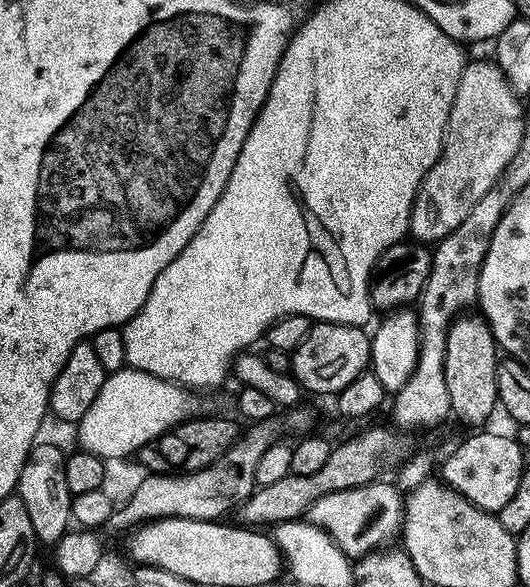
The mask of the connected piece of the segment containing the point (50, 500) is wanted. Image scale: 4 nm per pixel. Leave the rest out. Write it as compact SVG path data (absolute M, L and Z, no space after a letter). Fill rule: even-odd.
M35 442L34 448L28 453L24 469L20 469L16 493L20 501L24 501L24 509L28 509L35 540L39 544L54 545L71 530L74 496L68 489L68 477L64 477L67 452L61 451L54 443L42 442Z

